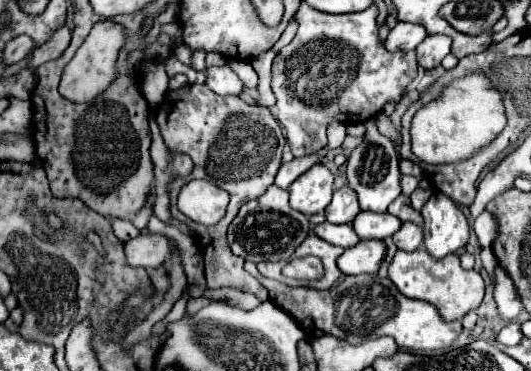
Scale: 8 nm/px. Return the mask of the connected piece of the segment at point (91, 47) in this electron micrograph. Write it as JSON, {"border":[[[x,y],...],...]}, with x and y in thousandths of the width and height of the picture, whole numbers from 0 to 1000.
{"border":[[[185,57],[173,73],[169,94],[162,100],[158,121],[143,137],[139,159],[124,175],[117,197],[117,218],[113,218],[113,256],[139,278],[162,278],[177,267],[185,251],[192,251],[215,213],[215,191],[218,191],[215,170],[230,127],[230,111],[234,111],[234,84],[226,67],[211,57]]]}

